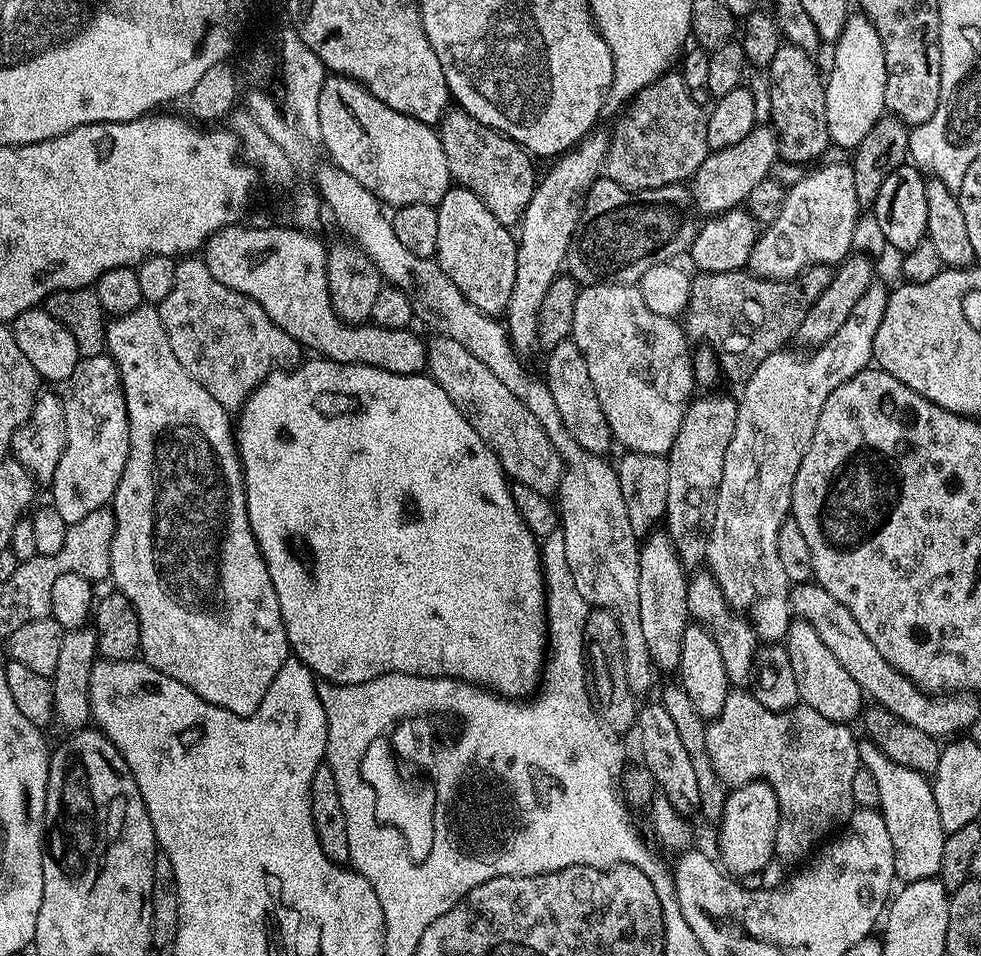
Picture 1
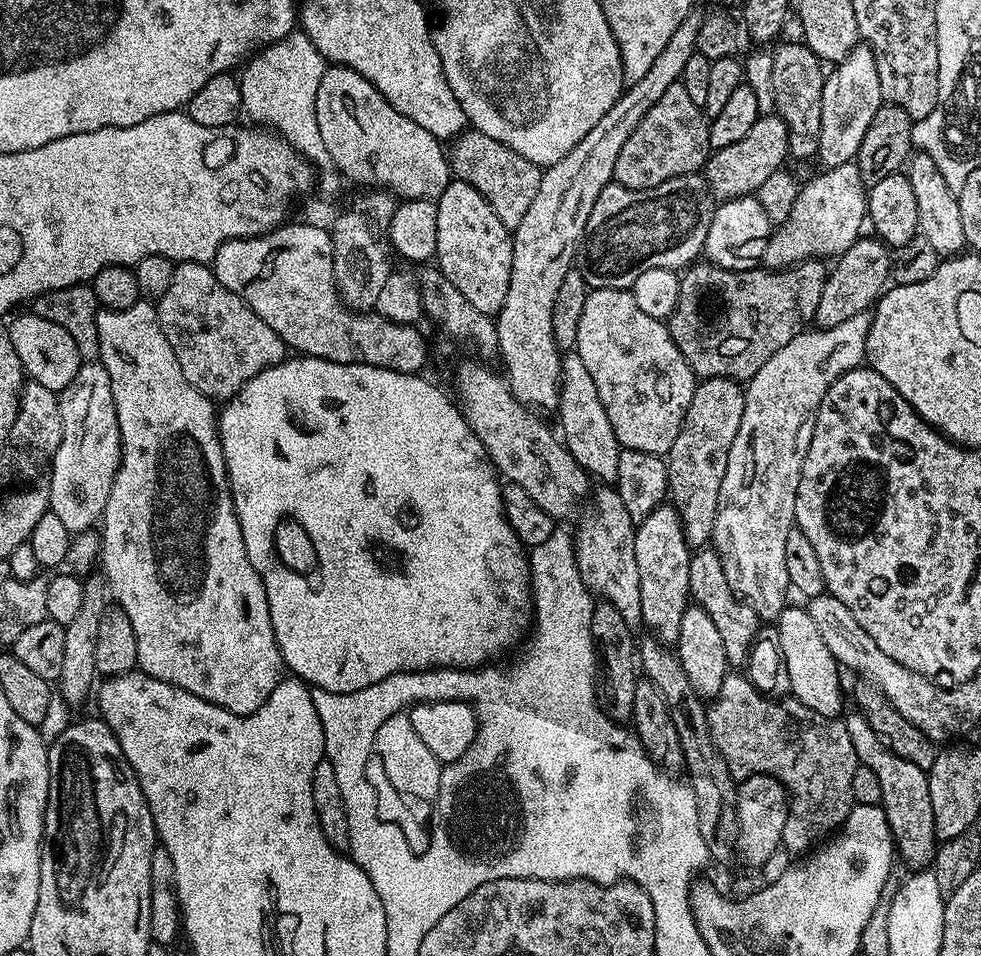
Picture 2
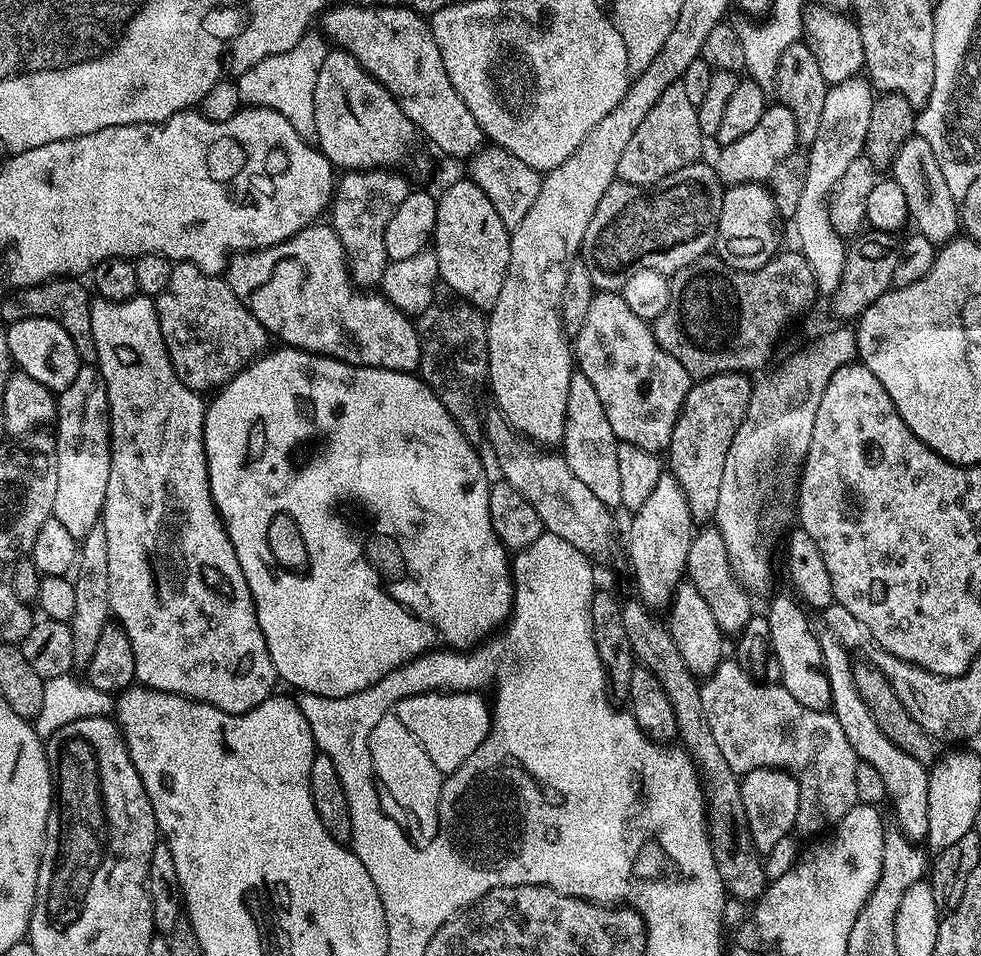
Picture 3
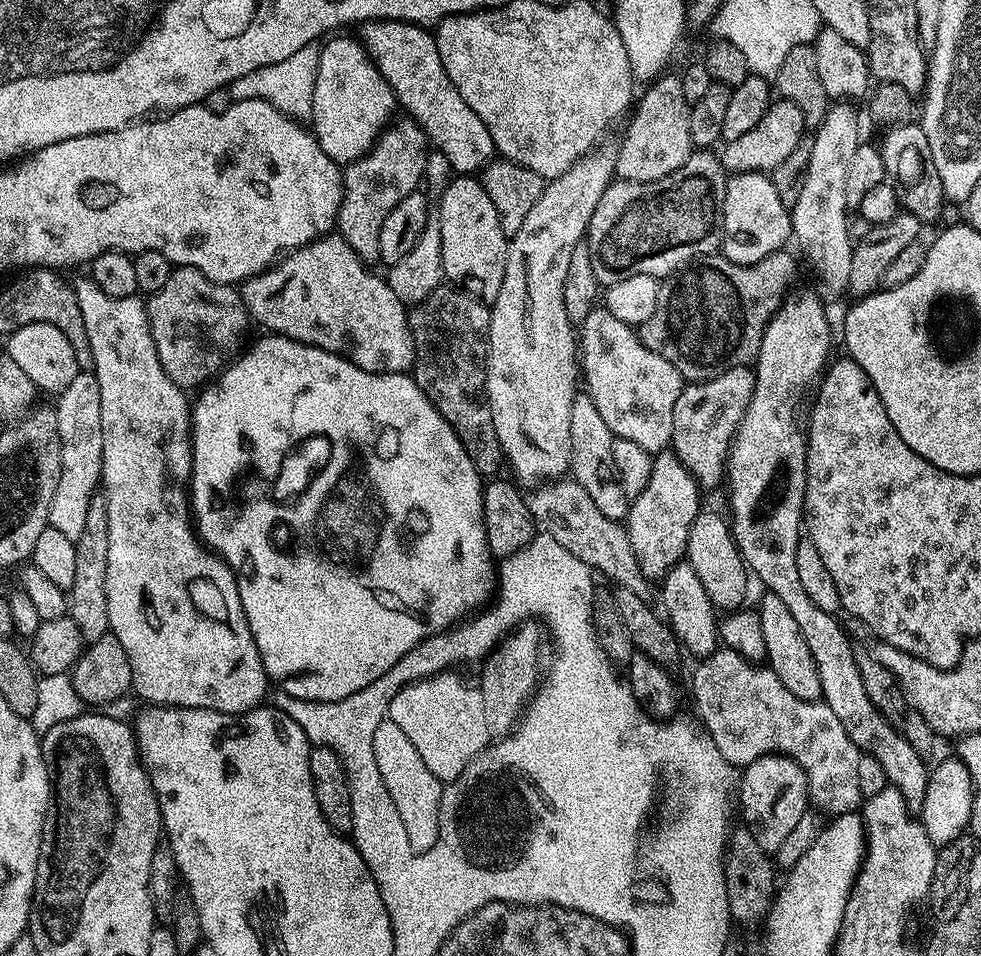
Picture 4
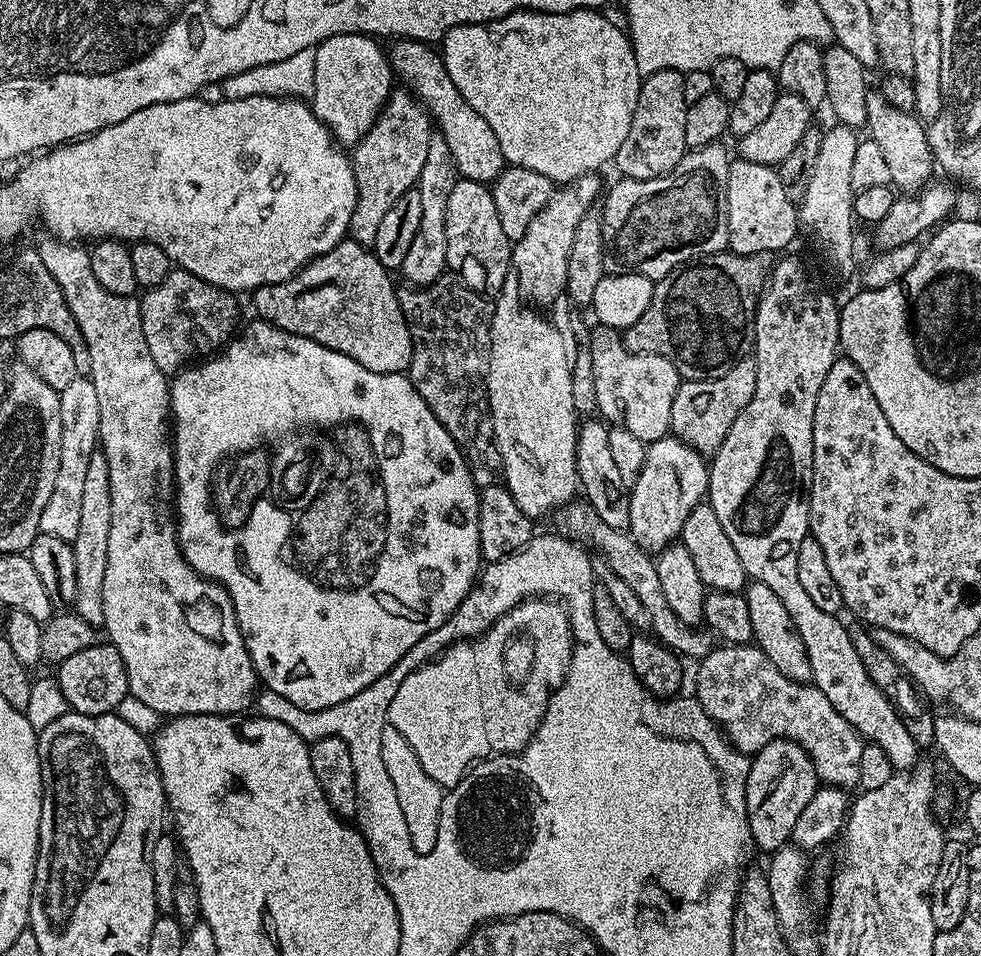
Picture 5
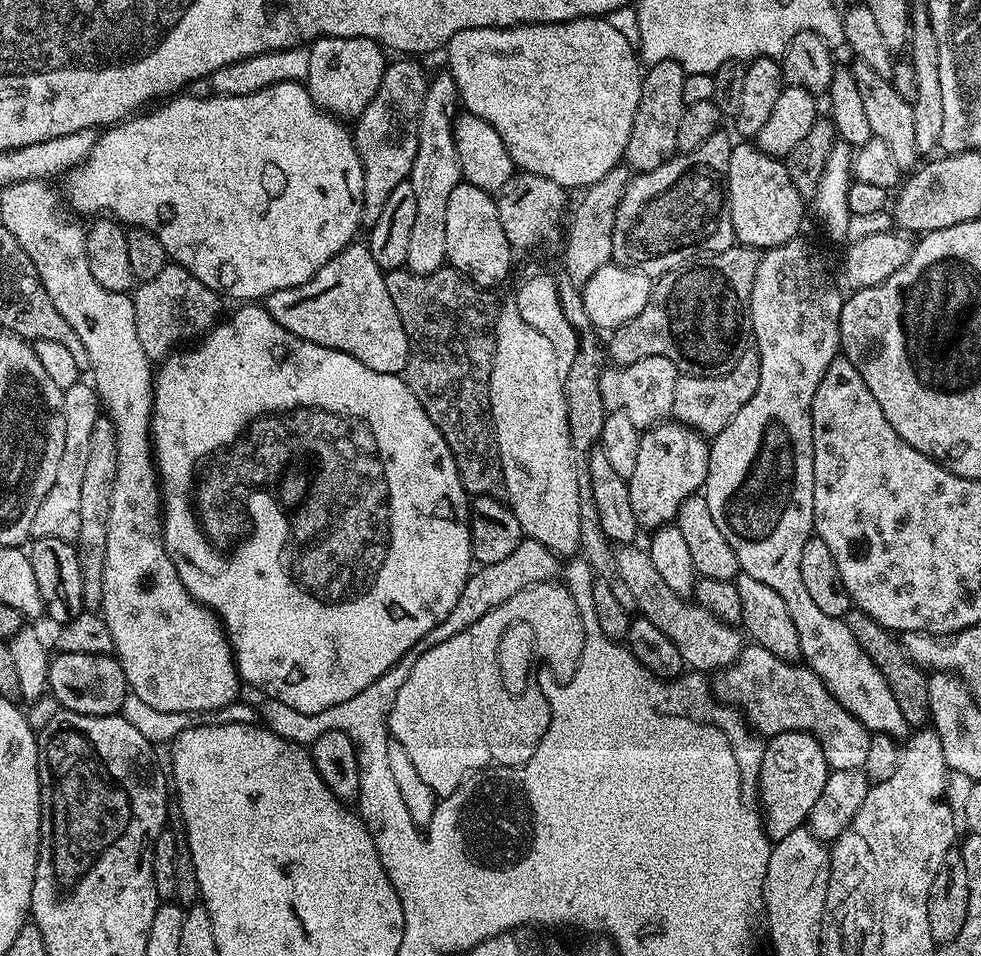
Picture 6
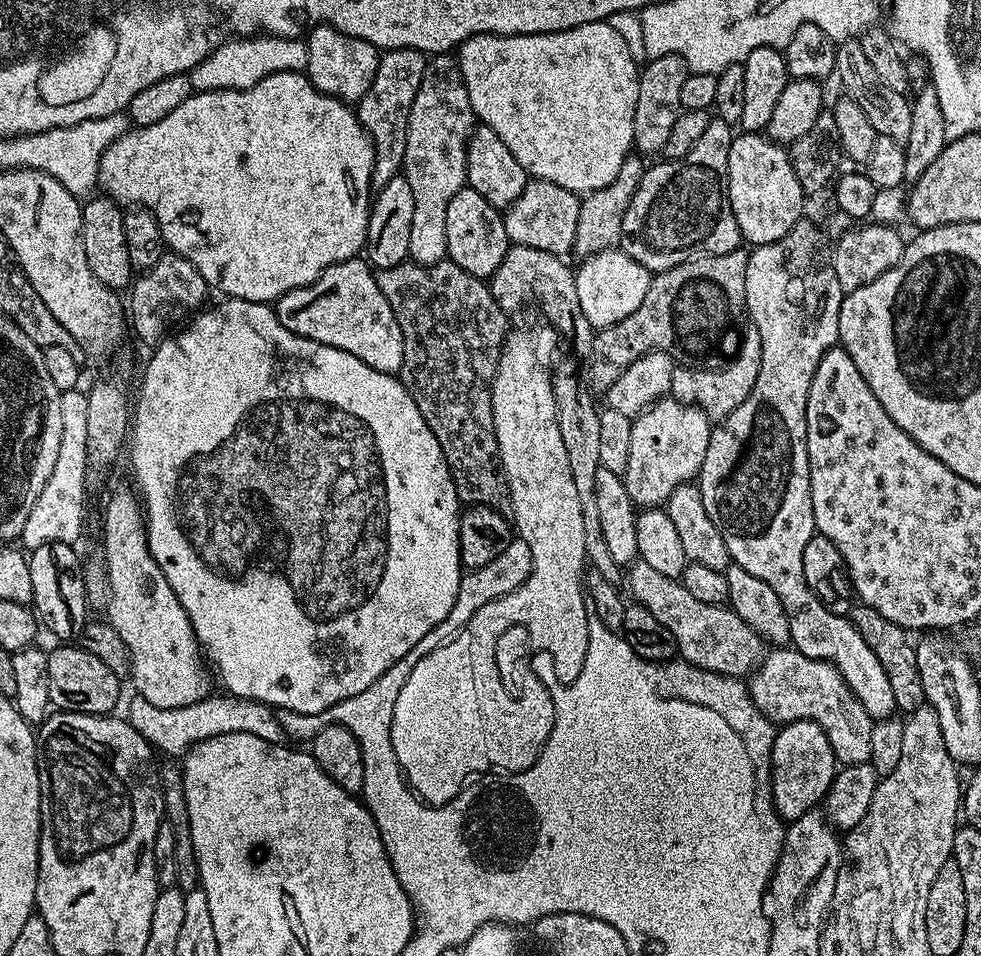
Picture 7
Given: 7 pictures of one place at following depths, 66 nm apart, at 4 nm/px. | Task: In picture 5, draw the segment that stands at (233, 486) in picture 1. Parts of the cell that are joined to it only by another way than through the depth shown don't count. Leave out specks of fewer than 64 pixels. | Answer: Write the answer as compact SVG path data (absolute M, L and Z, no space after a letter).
M47 238L38 245L38 251L46 270L54 276L54 282L62 290L66 302L70 306L70 314L74 314L74 322L82 330L82 338L86 338L86 347L90 349L91 379L94 390L98 390L98 414L100 415L99 449L106 454L110 462L110 550L106 558L106 579L102 582L102 610L104 611L103 631L108 631L107 639L122 654L122 662L128 675L128 691L134 698L144 702L146 706L160 714L161 717L174 716L231 716L243 713L243 708L251 709L254 697L258 692L256 671L250 662L250 654L246 650L246 642L242 638L242 630L236 621L232 599L226 589L213 580L207 580L188 565L180 552L180 539L176 536L176 517L174 515L174 485L176 483L176 458L174 455L174 436L170 431L170 409L172 394L169 377L164 375L158 366L154 366L154 358L150 358L150 350L146 350L146 338L142 335L142 314L140 301L136 296L119 296L110 294L110 290L102 290L90 270L89 249L76 242Z

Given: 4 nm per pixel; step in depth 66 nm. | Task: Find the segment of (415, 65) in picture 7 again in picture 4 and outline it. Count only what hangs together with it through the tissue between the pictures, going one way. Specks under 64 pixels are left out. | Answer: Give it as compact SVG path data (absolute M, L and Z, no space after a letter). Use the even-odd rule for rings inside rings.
M411 118L397 119L389 123L376 139L376 144L366 155L343 165L344 197L336 219L338 234L350 242L350 250L365 262L380 260L378 234L382 234L382 222L386 214L402 202L411 192L417 191L425 179L424 167L428 161L430 145L424 131ZM397 123L397 124L396 124Z

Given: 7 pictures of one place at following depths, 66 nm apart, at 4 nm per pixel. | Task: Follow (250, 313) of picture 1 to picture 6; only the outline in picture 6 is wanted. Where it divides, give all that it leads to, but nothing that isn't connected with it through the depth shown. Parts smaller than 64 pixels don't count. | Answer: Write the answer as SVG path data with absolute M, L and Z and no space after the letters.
M169 262L150 282L140 284L131 293L134 302L134 326L138 326L138 342L146 350L146 358L163 362L181 347L183 340L195 341L216 327L220 316L221 297L210 290L190 270Z

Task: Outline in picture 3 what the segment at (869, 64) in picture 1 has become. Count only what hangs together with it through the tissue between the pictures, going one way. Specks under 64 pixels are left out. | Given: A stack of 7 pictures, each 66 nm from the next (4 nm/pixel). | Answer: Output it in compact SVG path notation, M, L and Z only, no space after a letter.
M853 78L841 84L831 85L826 94L826 103L822 106L822 122L818 125L818 138L807 145L808 165L806 166L806 190L802 190L802 198L798 201L798 210L794 217L796 224L796 240L798 251L810 262L810 270L814 270L816 291L821 297L830 298L842 278L842 266L846 262L846 240L839 236L832 225L832 209L830 197L840 179L846 174L850 162L858 158L864 151L867 126L869 125L871 106L874 101L874 89L867 79Z

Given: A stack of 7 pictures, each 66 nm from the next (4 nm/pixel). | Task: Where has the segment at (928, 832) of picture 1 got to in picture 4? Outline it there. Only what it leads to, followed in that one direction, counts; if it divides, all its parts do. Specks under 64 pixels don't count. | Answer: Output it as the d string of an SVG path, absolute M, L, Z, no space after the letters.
M797 290L789 291L788 295L780 303L780 308L770 318L770 322L766 326L766 330L762 334L762 346L758 350L754 361L754 371L756 374L756 385L754 386L754 394L750 398L750 406L746 410L746 414L742 418L740 428L736 431L736 436L732 440L732 448L728 451L728 462L726 465L726 488L732 491L732 516L730 515L730 523L732 525L732 536L736 540L738 550L742 554L744 563L747 564L749 573L753 577L756 576L765 585L763 586L767 591L778 594L778 598L782 598L782 602L790 609L791 616L794 617L794 622L798 622L798 630L802 630L802 638L806 638L806 646L810 646L810 654L814 654L814 662L818 666L818 678L822 678L822 699L825 704L830 706L830 710L834 710L834 714L838 718L838 722L842 722L842 730L846 730L846 734L850 734L850 742L854 742L854 746L859 748L861 753L878 758L878 762L882 762L882 770L886 770L886 778L889 785L898 789L902 794L902 798L906 798L908 809L913 814L919 813L923 806L923 799L926 796L927 780L929 775L929 765L926 763L925 757L918 754L918 750L914 750L914 746L910 746L910 742L906 742L906 738L902 738L902 734L880 711L874 706L874 702L870 702L869 695L866 694L866 689L862 687L862 674L856 665L854 658L854 650L852 649L853 641L850 639L849 633L846 631L843 623L839 624L836 621L837 617L833 613L826 610L818 610L818 606L814 606L814 601L806 595L806 589L802 587L802 581L798 579L798 565L796 554L798 554L798 542L802 538L802 525L804 523L804 491L806 490L806 474L808 473L808 442L806 439L805 429L802 427L802 412L800 416L800 399L808 392L808 387L815 385L821 379L822 373L825 371L826 365L829 363L828 351L832 348L832 339L834 333L832 328L826 322L826 306L816 295L815 291L808 290L808 292L796 292Z

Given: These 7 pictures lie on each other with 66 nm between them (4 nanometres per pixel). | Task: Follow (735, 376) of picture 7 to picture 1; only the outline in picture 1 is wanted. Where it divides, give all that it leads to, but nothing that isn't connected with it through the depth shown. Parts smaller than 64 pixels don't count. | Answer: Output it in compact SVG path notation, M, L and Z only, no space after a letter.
M697 395L684 411L678 438L674 438L674 446L666 454L670 466L670 491L666 493L663 523L685 569L699 569L707 561L724 455L730 446L730 438L734 438L737 418L738 403L733 397L731 400L728 396Z

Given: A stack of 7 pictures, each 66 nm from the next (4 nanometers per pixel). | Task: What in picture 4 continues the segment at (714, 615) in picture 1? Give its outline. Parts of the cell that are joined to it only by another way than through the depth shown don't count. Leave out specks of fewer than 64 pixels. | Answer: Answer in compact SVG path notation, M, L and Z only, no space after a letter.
M702 510L690 526L690 538L686 542L686 562L694 566L710 602L718 610L735 610L745 607L750 573L732 536L732 525L716 512Z

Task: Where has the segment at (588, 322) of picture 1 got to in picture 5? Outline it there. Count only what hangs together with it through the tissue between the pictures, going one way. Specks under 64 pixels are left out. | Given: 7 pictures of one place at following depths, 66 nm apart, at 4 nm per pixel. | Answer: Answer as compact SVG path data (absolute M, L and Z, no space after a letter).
M596 326L591 329L592 341L586 350L592 355L592 372L596 407L599 415L613 425L630 430L645 446L669 435L672 426L674 394L682 377L666 358L632 352L615 328Z

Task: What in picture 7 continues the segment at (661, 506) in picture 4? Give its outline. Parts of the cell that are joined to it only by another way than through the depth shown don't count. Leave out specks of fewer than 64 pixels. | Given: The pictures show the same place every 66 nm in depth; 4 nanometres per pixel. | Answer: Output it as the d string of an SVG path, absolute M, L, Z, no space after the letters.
M675 398L657 400L641 416L635 417L630 434L630 462L623 474L626 494L630 494L637 509L647 510L667 505L670 494L678 486L693 483L700 475L700 467L706 458L706 446L710 446L713 425L708 415L692 404L684 404Z

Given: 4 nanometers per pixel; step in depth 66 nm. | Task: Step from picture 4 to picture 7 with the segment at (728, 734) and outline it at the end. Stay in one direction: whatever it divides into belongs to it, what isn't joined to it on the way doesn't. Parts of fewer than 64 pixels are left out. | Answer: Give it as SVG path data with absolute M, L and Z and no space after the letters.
M776 646L765 655L760 667L747 681L748 692L758 710L773 725L783 726L799 720L813 720L826 730L830 746L841 765L870 761L870 730L874 723L862 702L854 698L842 674L826 660L806 658L792 646Z

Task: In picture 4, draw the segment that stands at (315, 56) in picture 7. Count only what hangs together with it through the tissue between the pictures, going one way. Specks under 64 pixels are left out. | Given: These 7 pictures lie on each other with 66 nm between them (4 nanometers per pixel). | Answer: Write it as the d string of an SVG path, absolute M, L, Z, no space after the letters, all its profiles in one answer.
M336 34L323 41L310 117L312 135L324 153L341 166L362 158L375 146L376 139L393 119L392 111L398 108L392 87L364 51L363 43L344 35L348 34Z

